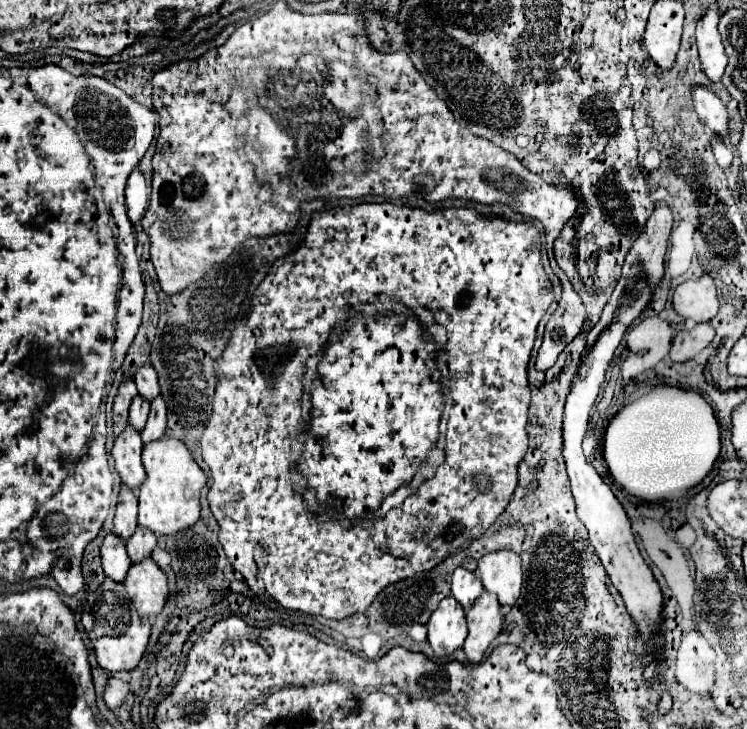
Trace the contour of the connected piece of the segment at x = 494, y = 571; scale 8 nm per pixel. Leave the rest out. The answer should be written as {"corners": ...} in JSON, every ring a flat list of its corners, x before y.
{"corners":[[503,549,503,553,487,553,479,559,479,573,483,587,495,593,501,605,515,605,523,585,521,557,517,553,507,549]]}

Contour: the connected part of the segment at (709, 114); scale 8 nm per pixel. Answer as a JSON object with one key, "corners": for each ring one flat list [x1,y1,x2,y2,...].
{"corners":[[693,87,693,101,699,119,709,127,709,131,721,141,729,141,729,113,719,97,709,87]]}

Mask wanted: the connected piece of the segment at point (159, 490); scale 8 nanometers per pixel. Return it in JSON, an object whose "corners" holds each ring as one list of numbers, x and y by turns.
{"corners":[[167,435,159,441,147,443,143,449,143,465,147,469,147,479,139,487,139,525,161,537,175,535,181,529,197,523,199,491,205,487,207,477,195,463,185,443]]}

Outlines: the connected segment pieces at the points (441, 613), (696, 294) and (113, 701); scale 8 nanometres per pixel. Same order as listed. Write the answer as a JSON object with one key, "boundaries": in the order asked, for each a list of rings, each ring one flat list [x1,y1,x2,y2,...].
{"boundaries":[[[445,597,439,607,433,611,429,623,429,643,437,657,449,657,459,649,467,637,467,621,463,607,455,597]],[[703,275,695,281,685,281,673,291,675,311,697,323,711,321,719,311,719,297,715,283,709,275]],[[111,677,111,679,107,681,105,693,103,693,103,701,105,701,105,705,107,705,111,711,115,711,115,709,125,701,127,693,129,693,129,685,127,685,125,681,117,679,117,677]]]}

